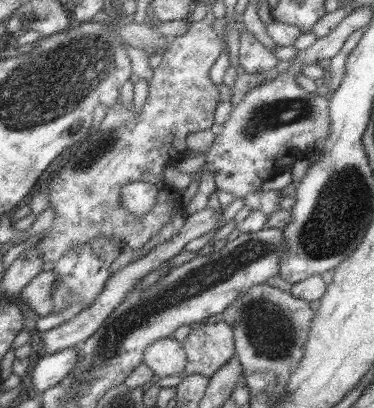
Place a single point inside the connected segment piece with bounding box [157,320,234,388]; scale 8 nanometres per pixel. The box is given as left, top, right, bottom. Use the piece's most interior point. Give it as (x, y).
(207, 347)

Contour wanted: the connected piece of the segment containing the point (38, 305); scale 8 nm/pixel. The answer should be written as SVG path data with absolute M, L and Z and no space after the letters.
M52 270L39 272L29 281L20 292L23 306L27 306L37 316L47 316L51 312L51 283L57 281Z

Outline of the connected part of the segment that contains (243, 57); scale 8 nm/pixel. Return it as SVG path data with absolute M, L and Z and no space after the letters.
M242 31L240 32L238 61L243 72L256 74L261 78L262 73L275 67L279 59L253 35Z

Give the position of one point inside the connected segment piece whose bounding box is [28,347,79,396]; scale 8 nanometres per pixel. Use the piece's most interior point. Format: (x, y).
(51, 368)

